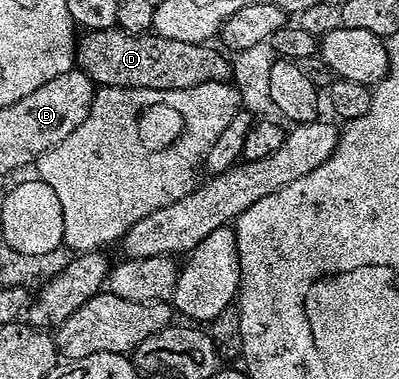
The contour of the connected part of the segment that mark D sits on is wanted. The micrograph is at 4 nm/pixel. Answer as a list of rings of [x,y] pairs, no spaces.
[[[115,26],[101,31],[85,30],[76,44],[75,66],[85,71],[92,82],[100,87],[173,91],[190,89],[203,83],[231,80],[233,67],[229,56],[223,50],[220,51],[215,51],[208,43],[170,41],[170,37],[162,37],[155,33],[131,35]]]

